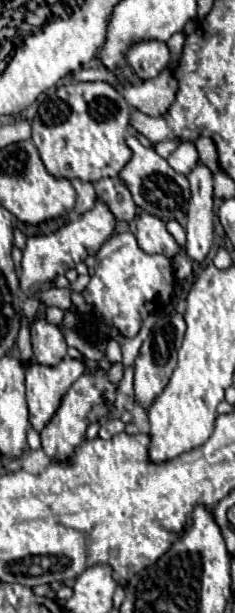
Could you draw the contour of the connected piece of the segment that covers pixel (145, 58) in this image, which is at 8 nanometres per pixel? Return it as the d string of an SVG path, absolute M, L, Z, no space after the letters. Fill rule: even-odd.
M138 42L126 50L126 60L140 80L150 80L168 68L170 50L164 42Z

